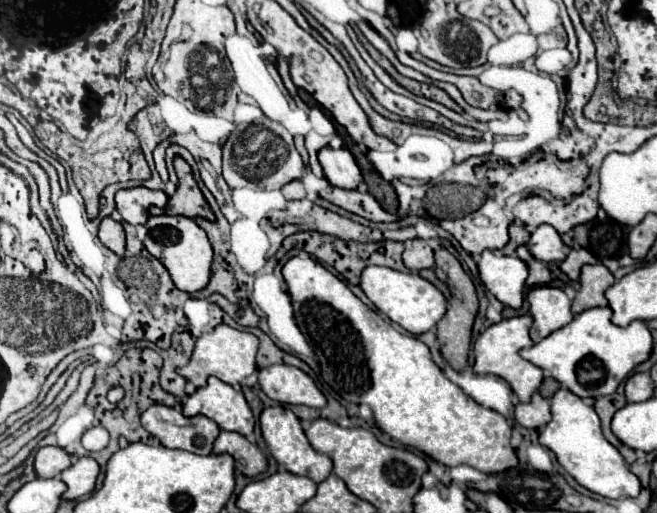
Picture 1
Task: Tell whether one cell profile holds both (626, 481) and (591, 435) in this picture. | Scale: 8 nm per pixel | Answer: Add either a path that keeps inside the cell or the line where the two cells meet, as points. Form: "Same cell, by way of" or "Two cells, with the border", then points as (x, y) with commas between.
Same cell, by way of (600, 460)

